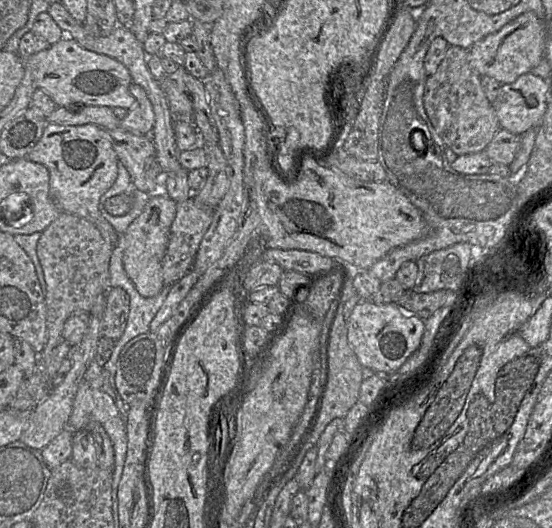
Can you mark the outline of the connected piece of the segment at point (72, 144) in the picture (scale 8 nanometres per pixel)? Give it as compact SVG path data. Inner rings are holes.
M47 122L40 140L27 158L48 169L50 195L62 212L88 220L111 246L119 243L123 235L119 235L99 211L101 196L118 176L118 158L107 130L95 124L59 125Z

